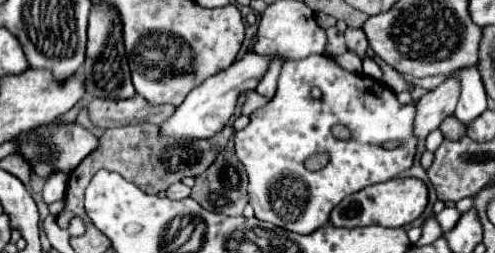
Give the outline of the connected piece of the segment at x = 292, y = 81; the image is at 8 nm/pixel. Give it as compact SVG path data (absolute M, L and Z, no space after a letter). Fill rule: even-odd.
M315 54L303 60L287 60L283 64L277 94L261 110L251 114L251 124L235 134L235 154L249 176L249 204L255 210L255 218L271 222L295 234L311 234L329 222L331 210L349 194L363 190L365 186L397 178L411 168L417 138L413 136L415 108L397 102L395 94L373 78L359 76L339 68L329 56ZM317 86L323 92L321 100L311 98L311 88ZM335 124L343 124L351 130L351 140L337 140L331 132ZM387 142L399 142L397 148L385 148ZM315 152L329 152L329 164L319 172L305 168L307 156Z

